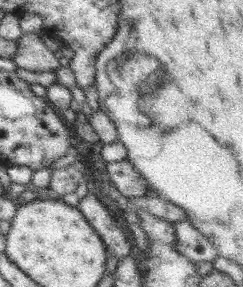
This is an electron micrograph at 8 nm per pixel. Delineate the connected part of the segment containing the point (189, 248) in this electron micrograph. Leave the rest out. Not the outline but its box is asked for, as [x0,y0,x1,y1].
[172,220,219,265]

